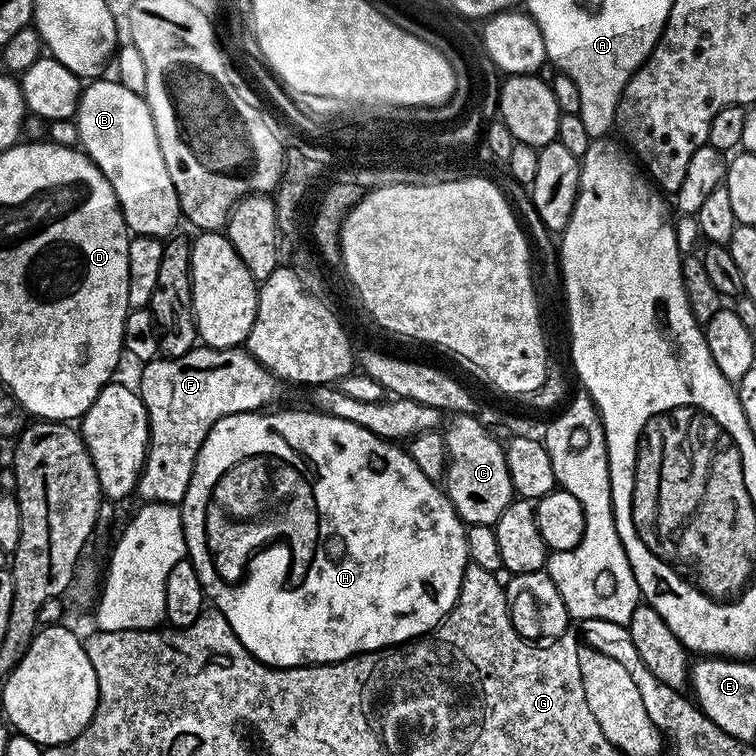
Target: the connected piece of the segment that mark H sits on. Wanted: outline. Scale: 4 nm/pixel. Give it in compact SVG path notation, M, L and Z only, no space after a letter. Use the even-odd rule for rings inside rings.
M276 410L239 412L214 422L210 434L206 434L202 442L202 450L198 450L190 486L186 486L184 499L178 505L184 523L184 541L188 547L186 556L192 561L211 607L230 622L230 630L234 630L242 646L246 646L252 656L273 668L333 664L359 656L362 652L379 652L382 648L405 644L435 628L456 605L462 574L470 562L466 546L468 528L449 502L443 487L437 481L426 478L426 474L418 470L418 462L414 462L399 443L384 440L354 422L325 416L319 410L272 411Z

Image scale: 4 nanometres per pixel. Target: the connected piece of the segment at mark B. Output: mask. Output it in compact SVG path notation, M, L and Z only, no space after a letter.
M96 78L80 93L80 105L74 117L79 147L102 170L110 182L124 215L129 233L138 236L168 238L173 235L182 213L174 182L166 170L166 161L158 146L154 118L141 93L126 90L115 78Z

